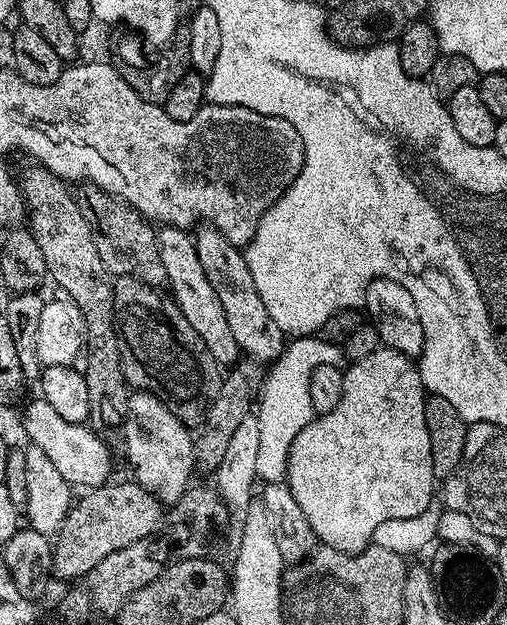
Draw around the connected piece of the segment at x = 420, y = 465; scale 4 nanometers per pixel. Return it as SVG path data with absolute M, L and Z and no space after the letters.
M379 348L375 352L371 352L371 356L356 359L352 365L350 370L344 371L343 396L339 400L339 404L335 404L335 408L331 408L331 412L316 415L313 421L307 424L307 428L303 428L303 432L299 432L295 436L295 442L291 444L289 449L289 463L285 473L285 482L289 486L296 503L303 508L304 515L310 521L316 541L344 554L358 554L359 551L366 550L373 541L376 528L388 518L418 516L428 505L435 502L435 496L433 496L435 475L431 464L431 436L427 436L427 420L425 419L427 391L421 379L418 363L414 359L408 358L406 354L399 353L398 350Z

